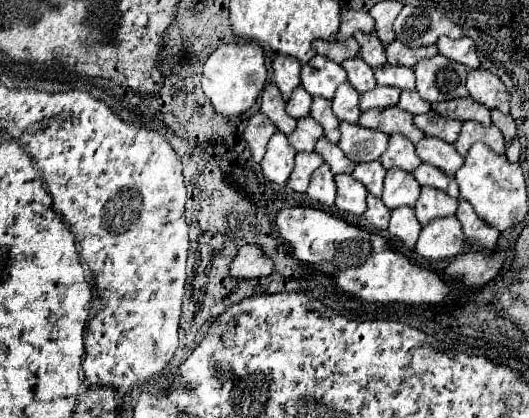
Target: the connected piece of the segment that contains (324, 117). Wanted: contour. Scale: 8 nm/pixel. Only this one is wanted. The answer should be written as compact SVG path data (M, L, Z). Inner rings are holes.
M314 97L310 115L324 127L326 139L328 139L330 143L338 143L338 139L340 139L340 131L338 131L340 121L338 121L336 115L332 113L330 101L326 101L326 99L322 99L322 97Z

